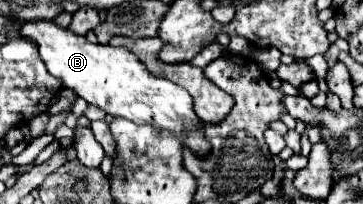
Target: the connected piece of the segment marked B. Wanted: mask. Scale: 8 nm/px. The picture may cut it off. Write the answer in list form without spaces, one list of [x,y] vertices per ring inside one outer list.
[[[53,19],[21,21],[19,33],[39,45],[47,71],[53,77],[59,77],[67,89],[75,91],[87,103],[101,107],[113,117],[125,117],[137,125],[151,123],[155,129],[169,129],[177,133],[181,143],[197,155],[205,155],[209,151],[209,143],[201,131],[201,119],[193,113],[191,95],[169,79],[153,75],[127,47],[111,47],[101,43],[93,45],[87,37],[59,27]]]

